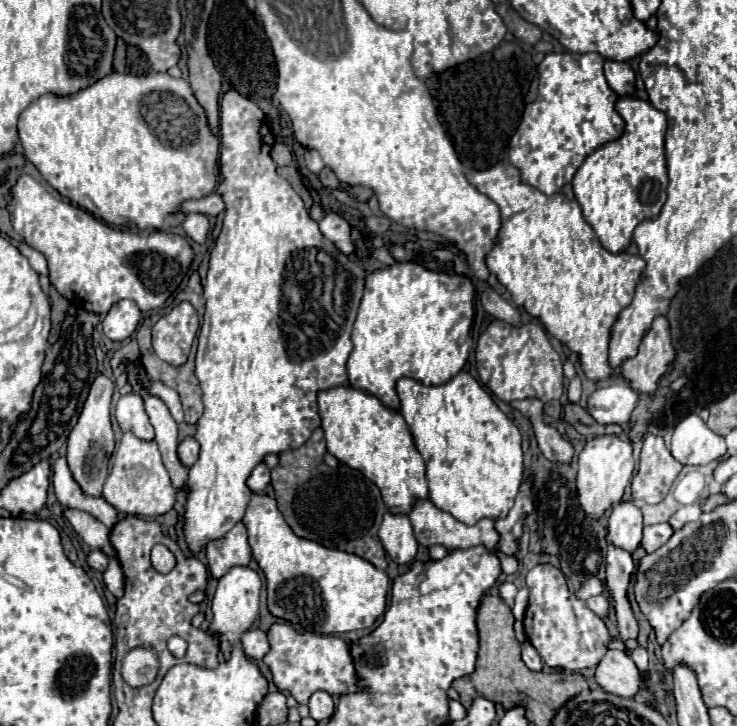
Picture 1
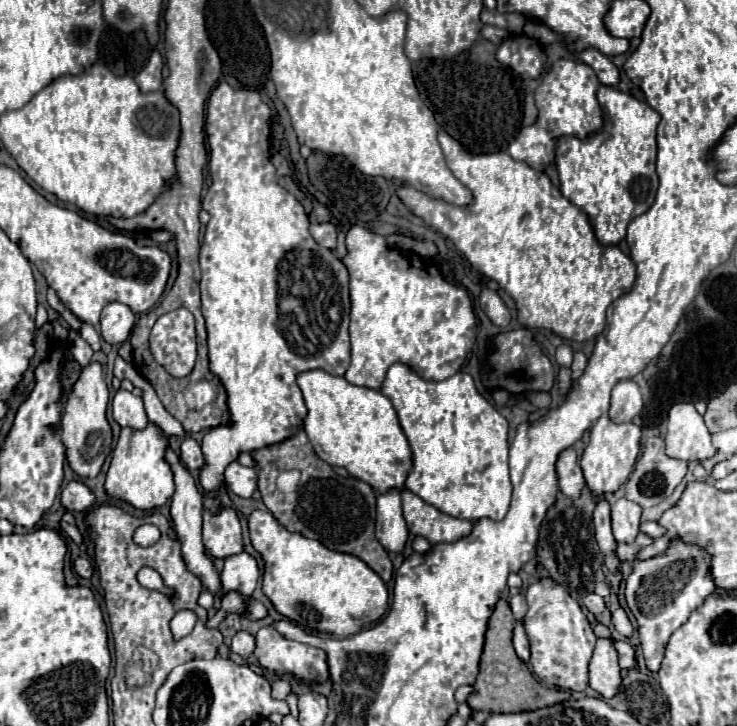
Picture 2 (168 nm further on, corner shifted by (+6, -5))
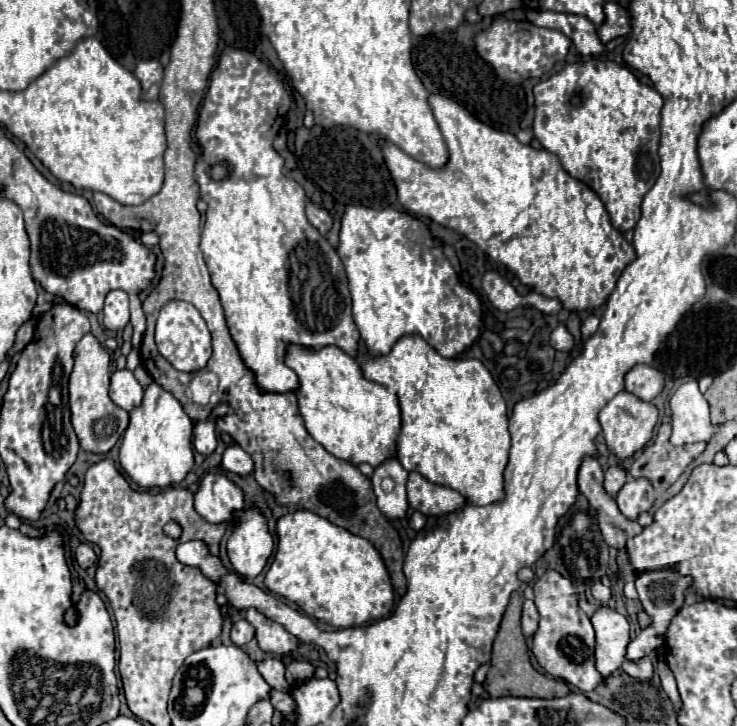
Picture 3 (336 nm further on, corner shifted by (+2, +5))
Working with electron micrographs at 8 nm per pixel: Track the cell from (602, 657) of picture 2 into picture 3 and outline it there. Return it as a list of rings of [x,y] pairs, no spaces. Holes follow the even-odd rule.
[[[600,606],[591,617],[596,632],[596,668],[602,676],[618,670],[630,642],[630,624],[626,616],[610,606]]]

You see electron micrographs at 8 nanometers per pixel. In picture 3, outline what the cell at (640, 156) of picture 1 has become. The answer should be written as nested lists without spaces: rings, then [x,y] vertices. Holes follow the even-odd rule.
[[[590,58],[588,62],[566,64],[558,74],[550,76],[544,82],[538,82],[534,86],[534,100],[536,100],[534,102],[536,116],[532,130],[534,136],[540,140],[540,144],[562,160],[562,166],[570,176],[582,180],[600,196],[610,214],[612,226],[618,232],[634,228],[638,218],[642,216],[640,210],[642,198],[650,190],[650,186],[654,186],[660,174],[658,146],[660,146],[660,110],[664,104],[662,96],[654,88],[642,84],[632,74],[630,68],[610,60]],[[574,98],[580,98],[580,104],[572,104]]]

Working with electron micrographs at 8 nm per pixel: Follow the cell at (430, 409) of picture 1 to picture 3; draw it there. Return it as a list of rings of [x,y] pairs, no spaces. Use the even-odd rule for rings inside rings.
[[[410,334],[402,336],[388,354],[370,356],[364,342],[358,342],[358,354],[354,358],[362,368],[362,374],[386,386],[388,390],[398,392],[400,410],[402,410],[402,428],[398,434],[396,456],[408,472],[420,472],[434,484],[450,486],[458,490],[470,504],[486,506],[502,500],[504,496],[504,468],[508,464],[510,450],[510,432],[506,402],[498,384],[494,382],[488,368],[474,358],[442,358],[422,336]]]

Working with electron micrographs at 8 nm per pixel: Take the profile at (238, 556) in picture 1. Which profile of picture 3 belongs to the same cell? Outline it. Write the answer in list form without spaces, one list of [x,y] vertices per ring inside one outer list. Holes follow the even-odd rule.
[[[210,472],[198,484],[194,508],[212,524],[232,522],[232,512],[244,508],[244,496],[242,490],[224,474]]]

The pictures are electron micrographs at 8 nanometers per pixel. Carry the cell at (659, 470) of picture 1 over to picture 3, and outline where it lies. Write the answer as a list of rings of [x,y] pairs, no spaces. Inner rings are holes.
[[[660,424],[656,438],[642,450],[640,458],[636,458],[630,468],[634,478],[648,478],[658,492],[670,488],[706,448],[706,442],[672,446],[668,440],[670,432],[670,424]]]

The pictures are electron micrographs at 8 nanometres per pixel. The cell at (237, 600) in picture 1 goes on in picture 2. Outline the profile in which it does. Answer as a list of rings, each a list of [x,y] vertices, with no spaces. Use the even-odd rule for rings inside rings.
[[[246,552],[230,556],[228,560],[224,560],[224,568],[220,572],[222,592],[242,592],[242,596],[246,596],[248,600],[256,588],[258,576],[260,570],[252,556],[248,556]]]

